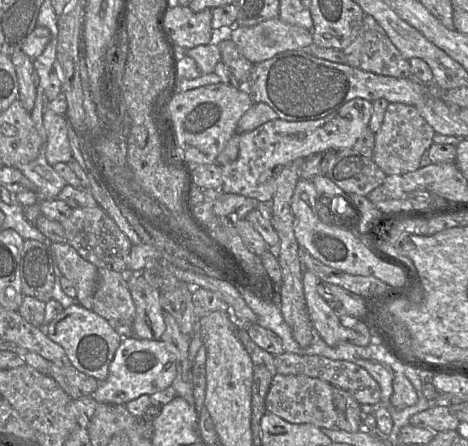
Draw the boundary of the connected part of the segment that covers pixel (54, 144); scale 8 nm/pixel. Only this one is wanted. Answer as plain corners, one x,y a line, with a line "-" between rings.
46,108
43,114
43,125
47,135
47,162
51,166
60,162
68,163
73,158
68,140
66,116

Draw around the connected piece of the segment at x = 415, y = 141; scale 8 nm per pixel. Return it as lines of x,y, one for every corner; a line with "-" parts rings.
389,103
383,123
375,133
372,160
386,175
403,175
416,171
420,168
422,155
433,144
435,133
415,106

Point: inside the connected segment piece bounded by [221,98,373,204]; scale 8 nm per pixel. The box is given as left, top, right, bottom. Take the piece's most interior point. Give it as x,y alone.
263,152

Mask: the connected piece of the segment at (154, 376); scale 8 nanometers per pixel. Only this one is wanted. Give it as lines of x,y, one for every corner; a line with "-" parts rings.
123,338
109,365
108,377
91,395
98,403
125,405
141,395
152,395
171,386
176,377
175,355
162,340

